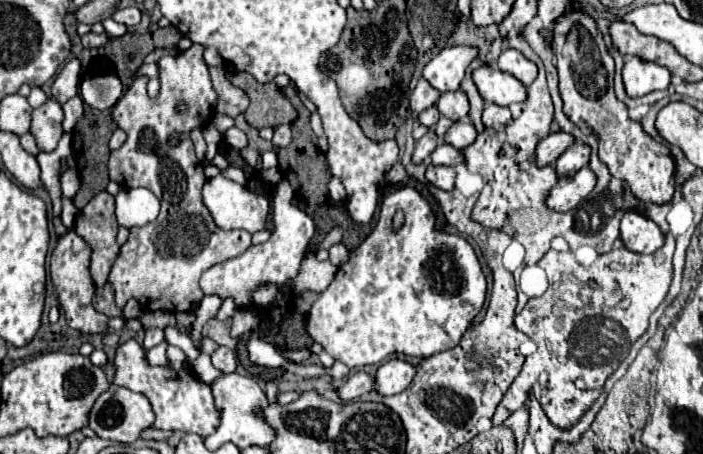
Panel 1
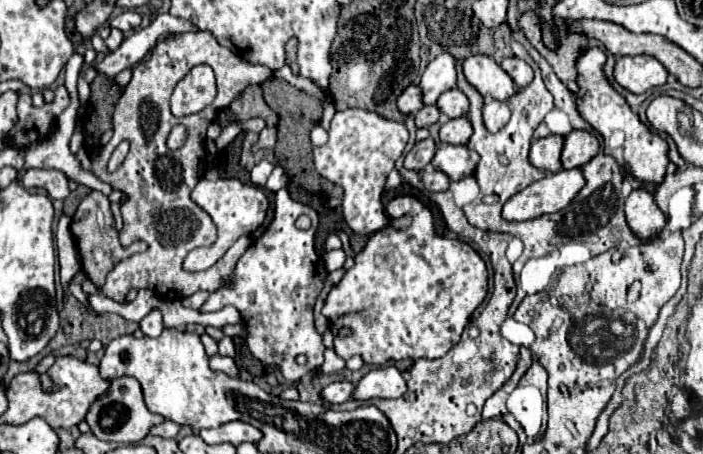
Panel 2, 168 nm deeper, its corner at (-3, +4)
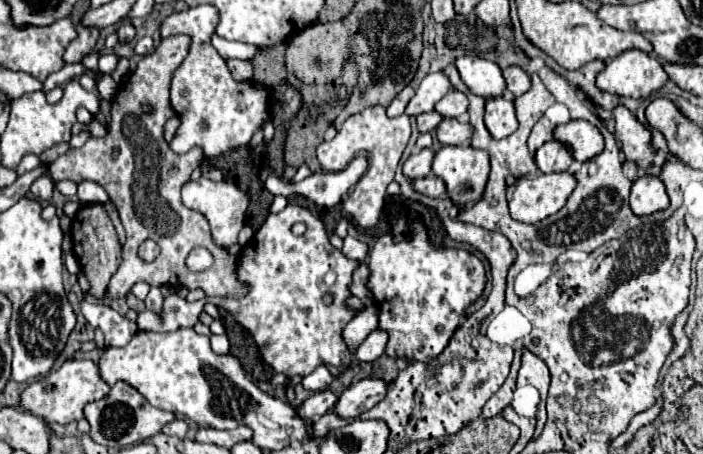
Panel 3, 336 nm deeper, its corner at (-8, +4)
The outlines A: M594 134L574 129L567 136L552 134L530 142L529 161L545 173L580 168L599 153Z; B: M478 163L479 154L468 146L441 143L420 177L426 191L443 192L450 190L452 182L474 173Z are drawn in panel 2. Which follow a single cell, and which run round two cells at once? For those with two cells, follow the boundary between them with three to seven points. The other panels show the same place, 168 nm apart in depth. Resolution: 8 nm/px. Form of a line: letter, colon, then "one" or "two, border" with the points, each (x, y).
A: two, border (564, 137), (560, 153), (562, 168)
B: two, border (430, 164), (442, 171), (452, 181)

